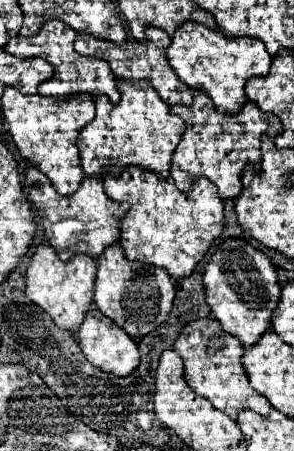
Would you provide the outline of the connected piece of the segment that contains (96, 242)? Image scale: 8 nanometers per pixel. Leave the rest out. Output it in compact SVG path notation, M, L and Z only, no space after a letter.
M28 165L26 173L24 173L24 189L26 189L26 195L34 207L34 211L40 215L40 221L46 229L46 233L50 235L52 231L52 225L62 221L62 219L78 219L86 225L86 231L80 233L78 237L78 243L76 245L70 245L70 247L60 247L58 255L62 261L68 261L72 255L76 253L86 253L86 255L92 255L94 259L108 247L112 245L114 241L118 241L120 237L120 231L118 231L118 219L128 211L128 203L118 203L114 199L110 199L106 193L104 193L104 187L102 187L102 179L98 177L84 177L78 191L72 193L72 195L60 195L52 181L34 165Z

